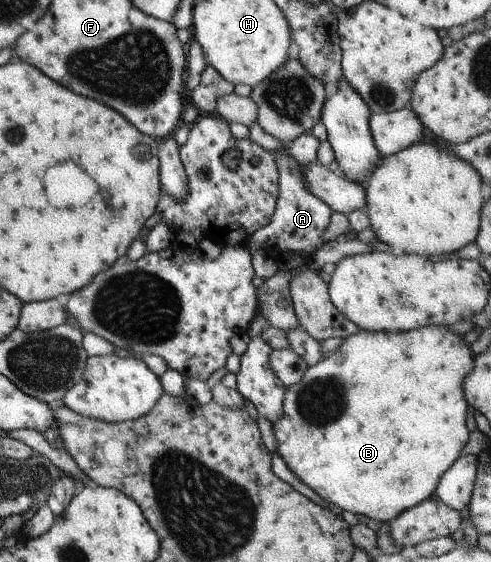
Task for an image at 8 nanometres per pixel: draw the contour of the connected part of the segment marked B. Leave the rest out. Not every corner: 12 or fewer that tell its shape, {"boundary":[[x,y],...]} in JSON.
{"boundary":[[359,329],[285,387],[276,453],[391,521],[469,437],[470,347]]}

